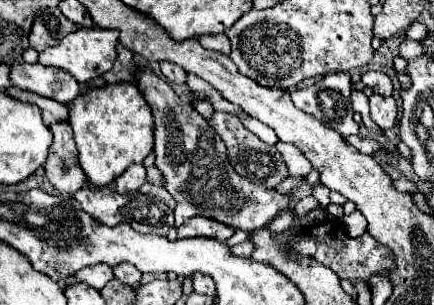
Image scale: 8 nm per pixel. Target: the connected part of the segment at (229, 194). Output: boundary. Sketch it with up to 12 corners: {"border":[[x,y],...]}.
{"border":[[152,69],[154,165],[176,225],[208,217],[256,231],[292,195],[252,183],[224,141]]}

